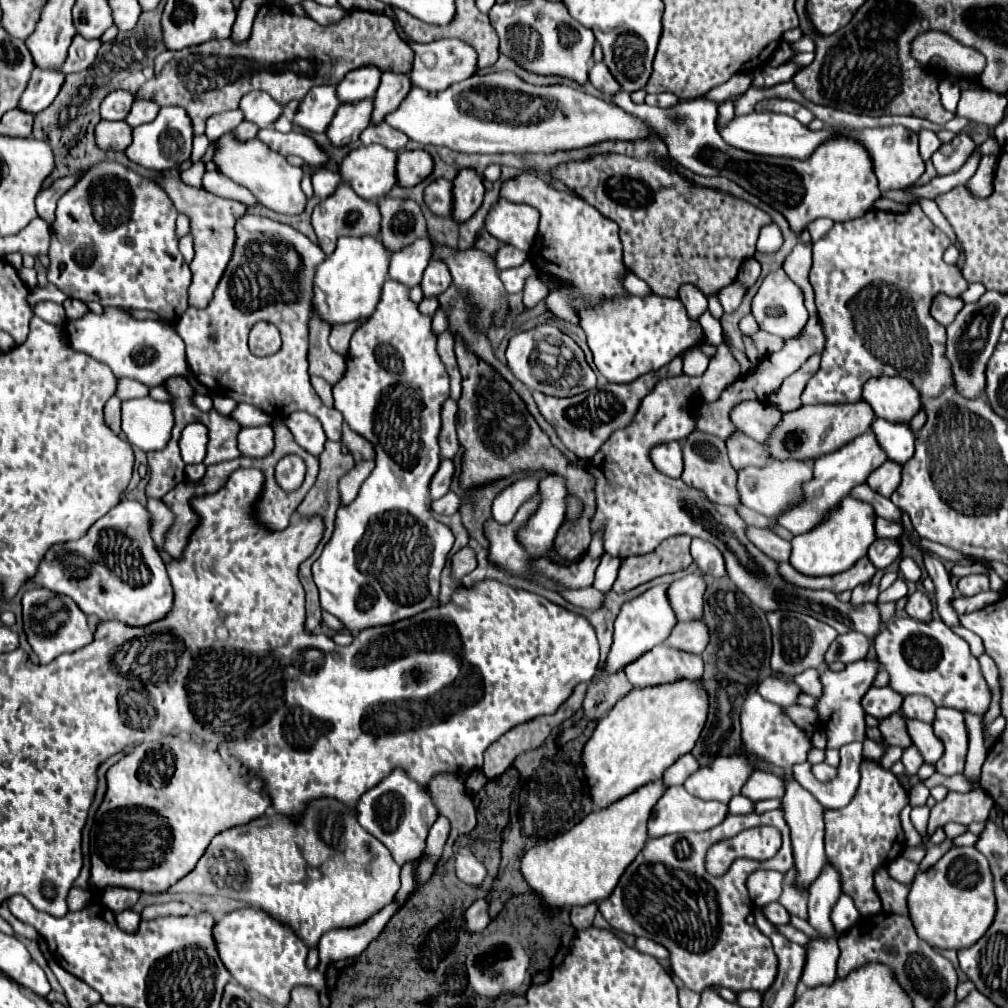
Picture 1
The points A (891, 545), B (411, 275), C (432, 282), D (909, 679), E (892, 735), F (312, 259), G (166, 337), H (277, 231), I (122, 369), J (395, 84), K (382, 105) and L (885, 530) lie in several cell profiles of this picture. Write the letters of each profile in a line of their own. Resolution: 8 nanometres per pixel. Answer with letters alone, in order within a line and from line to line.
A
B
C
D
E
F H
G I
J K
L

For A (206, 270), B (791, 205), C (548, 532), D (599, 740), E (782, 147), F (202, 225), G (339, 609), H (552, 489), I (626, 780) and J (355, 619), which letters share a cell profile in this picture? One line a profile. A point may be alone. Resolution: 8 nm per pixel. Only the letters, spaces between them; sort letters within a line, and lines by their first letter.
A F
B
C H
D I
E
G J

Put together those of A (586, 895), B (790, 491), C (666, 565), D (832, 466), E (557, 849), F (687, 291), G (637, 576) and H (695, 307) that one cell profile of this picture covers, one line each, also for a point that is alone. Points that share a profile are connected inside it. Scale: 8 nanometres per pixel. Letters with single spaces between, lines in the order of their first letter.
A E
B
C G
D
F H

